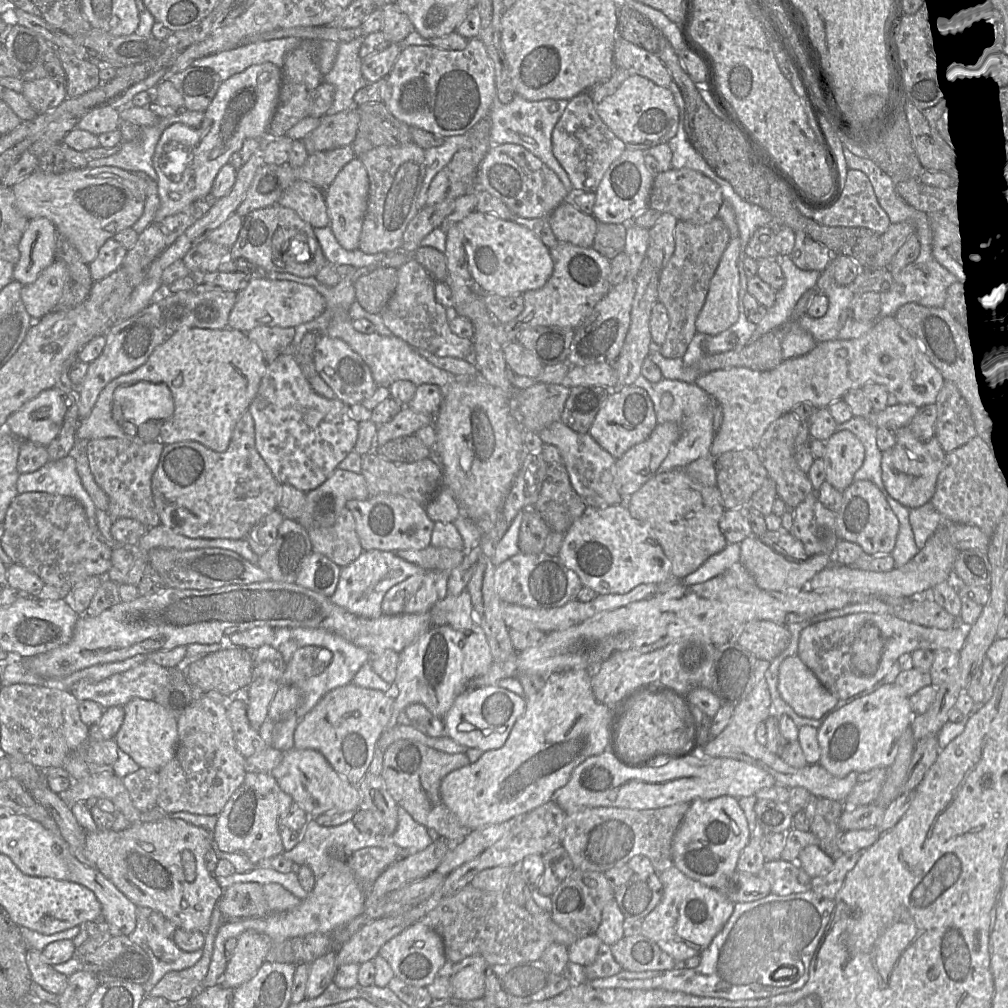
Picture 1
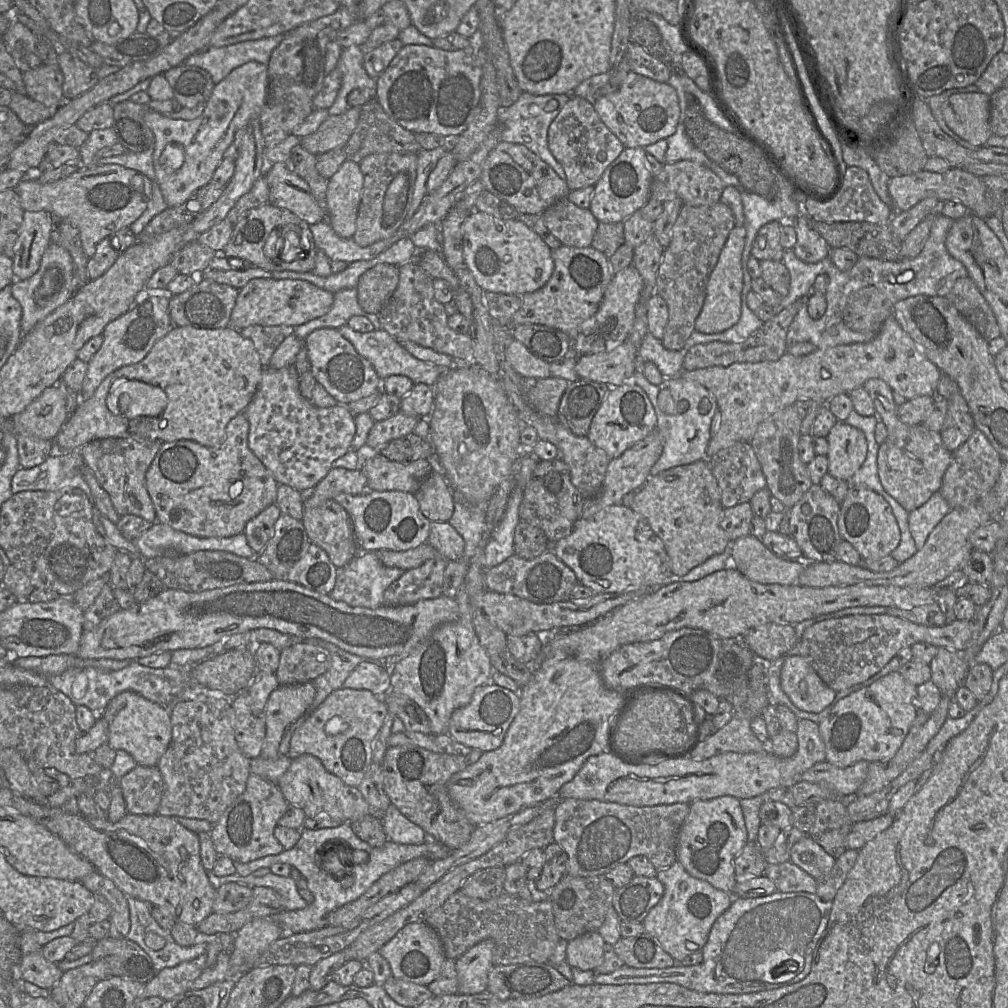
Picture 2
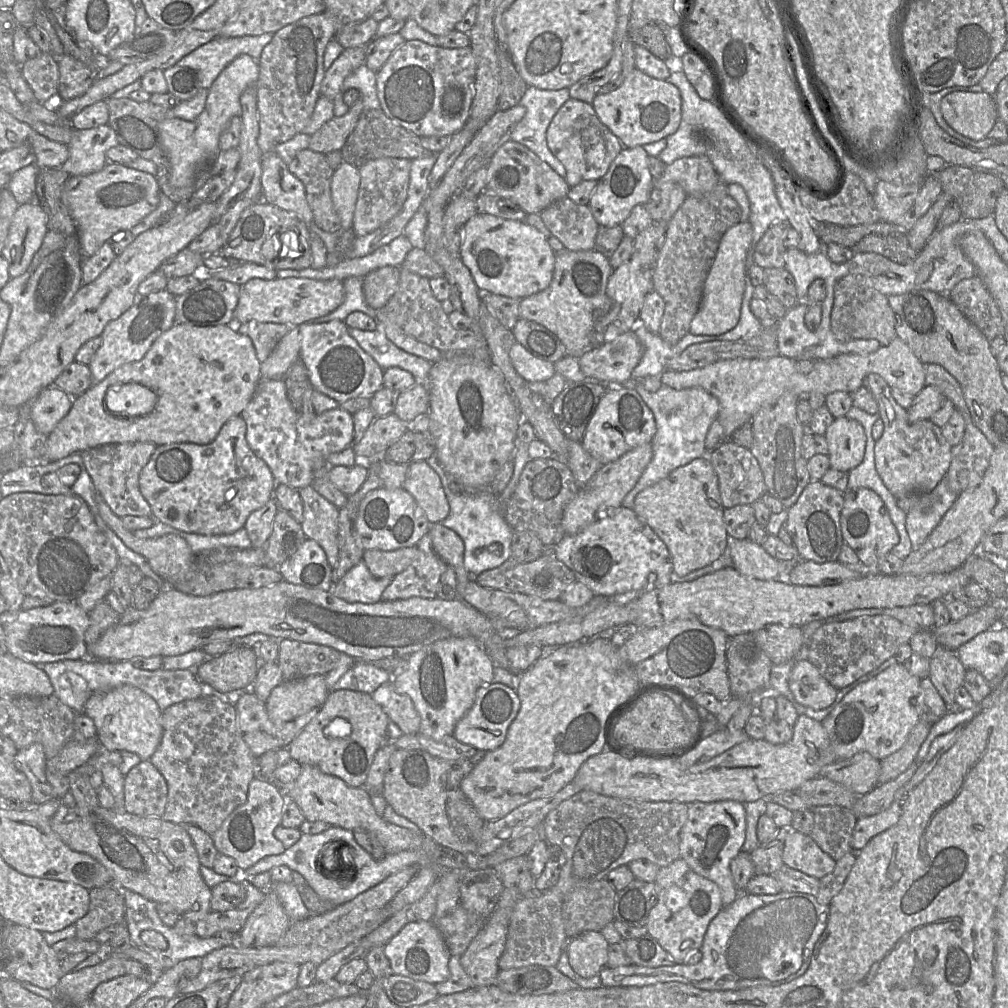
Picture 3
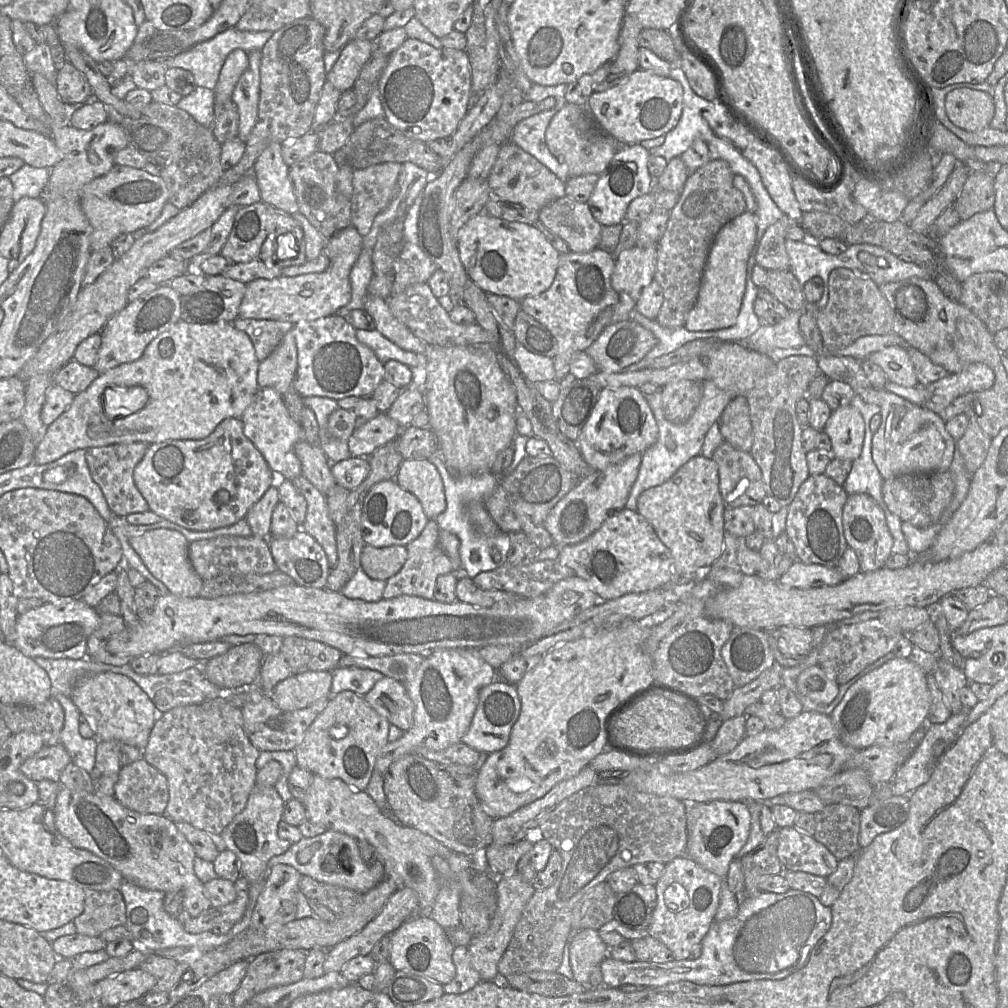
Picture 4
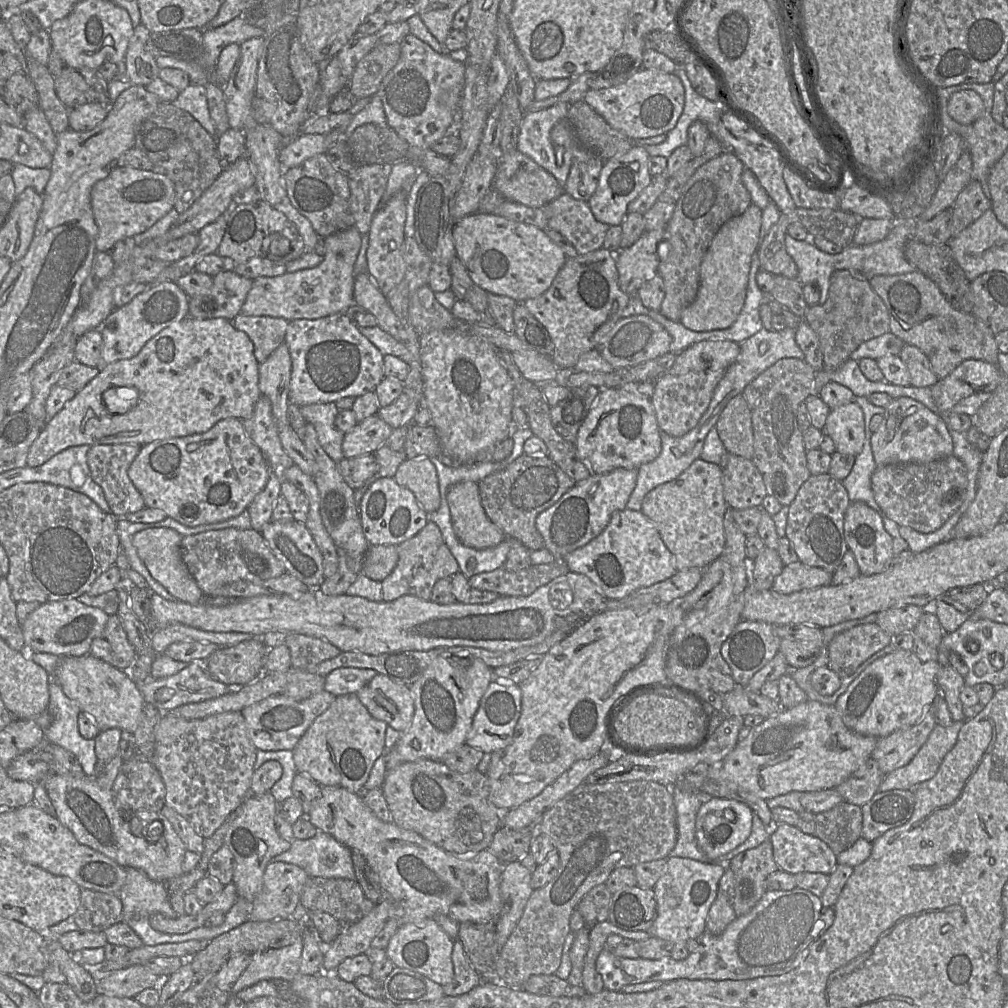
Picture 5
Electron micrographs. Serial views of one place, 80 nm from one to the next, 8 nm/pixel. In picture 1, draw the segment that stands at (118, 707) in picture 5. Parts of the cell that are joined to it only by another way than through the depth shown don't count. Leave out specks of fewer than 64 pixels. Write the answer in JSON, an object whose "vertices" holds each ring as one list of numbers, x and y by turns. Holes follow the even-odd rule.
{"vertices":[[135,698,123,707,124,720,114,737,119,749,127,753,140,767,159,771,176,753,177,719,153,700]]}

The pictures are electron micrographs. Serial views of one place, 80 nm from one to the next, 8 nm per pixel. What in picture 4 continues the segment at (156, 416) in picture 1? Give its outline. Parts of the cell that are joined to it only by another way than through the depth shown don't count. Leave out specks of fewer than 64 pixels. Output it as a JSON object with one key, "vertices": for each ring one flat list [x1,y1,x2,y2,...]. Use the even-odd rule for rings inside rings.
{"vertices":[[111,386,103,394,103,409,110,418,125,417,141,410,148,393,141,386]]}

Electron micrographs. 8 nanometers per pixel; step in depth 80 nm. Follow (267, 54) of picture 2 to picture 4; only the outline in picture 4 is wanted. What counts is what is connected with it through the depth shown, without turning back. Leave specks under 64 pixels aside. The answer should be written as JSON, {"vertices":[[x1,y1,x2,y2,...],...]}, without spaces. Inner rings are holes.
{"vertices":[[232,27,207,41,194,45,189,50,175,57,165,60,164,63,167,68,181,68,191,72,194,76,196,86,214,91,221,68,232,51,236,49,244,50,247,53,255,50,261,51,272,34,273,32,270,31,248,32]]}

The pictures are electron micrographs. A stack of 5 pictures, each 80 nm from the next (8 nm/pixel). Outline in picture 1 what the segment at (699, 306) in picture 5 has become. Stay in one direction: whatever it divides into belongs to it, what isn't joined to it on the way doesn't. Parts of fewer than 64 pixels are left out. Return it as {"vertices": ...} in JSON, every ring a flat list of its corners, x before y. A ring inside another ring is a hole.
{"vertices":[[740,237,732,238,721,257,710,281,705,303,696,320,696,330,699,333,720,334,739,319,740,246]]}

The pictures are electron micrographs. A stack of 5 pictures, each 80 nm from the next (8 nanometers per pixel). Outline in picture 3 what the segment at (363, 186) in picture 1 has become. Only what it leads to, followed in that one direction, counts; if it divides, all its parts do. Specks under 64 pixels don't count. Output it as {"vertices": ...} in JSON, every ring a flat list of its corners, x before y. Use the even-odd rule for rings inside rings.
{"vertices":[[342,162,332,176,331,197,343,230,353,229,359,186,359,168]]}

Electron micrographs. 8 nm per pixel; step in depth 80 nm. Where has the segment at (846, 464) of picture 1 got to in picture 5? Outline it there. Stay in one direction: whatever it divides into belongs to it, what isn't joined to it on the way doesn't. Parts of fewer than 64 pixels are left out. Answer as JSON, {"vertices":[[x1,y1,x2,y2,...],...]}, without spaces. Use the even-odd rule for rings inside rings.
{"vertices":[[855,401,832,409,822,431,833,439,835,452,856,457,865,441,863,410]]}

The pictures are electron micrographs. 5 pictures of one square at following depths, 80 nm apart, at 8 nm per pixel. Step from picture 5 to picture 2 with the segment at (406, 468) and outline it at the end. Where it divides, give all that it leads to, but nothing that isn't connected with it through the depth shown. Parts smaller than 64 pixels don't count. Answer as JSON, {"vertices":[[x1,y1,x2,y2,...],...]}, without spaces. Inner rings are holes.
{"vertices":[[432,470,414,495,422,514,431,522,449,521,455,500,449,483,440,474]]}

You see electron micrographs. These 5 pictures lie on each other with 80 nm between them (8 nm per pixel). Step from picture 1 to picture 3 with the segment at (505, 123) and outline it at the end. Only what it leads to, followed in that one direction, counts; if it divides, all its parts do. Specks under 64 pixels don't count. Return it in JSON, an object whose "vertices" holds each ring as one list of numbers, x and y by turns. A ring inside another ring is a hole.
{"vertices":[[528,86,519,102,519,105,526,108,526,114,515,125,510,135,511,141,529,148,564,179,566,169,548,148,546,132,557,111,569,99,568,88,543,90]]}

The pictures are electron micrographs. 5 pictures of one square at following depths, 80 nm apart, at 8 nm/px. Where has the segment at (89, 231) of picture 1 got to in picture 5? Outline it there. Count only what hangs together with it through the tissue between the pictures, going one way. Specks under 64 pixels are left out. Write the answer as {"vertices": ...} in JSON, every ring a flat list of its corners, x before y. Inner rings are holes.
{"vertices":[[118,166,105,179,93,185,90,196,98,227,96,250,110,252,117,241,143,233,174,208,175,189,166,175]]}

